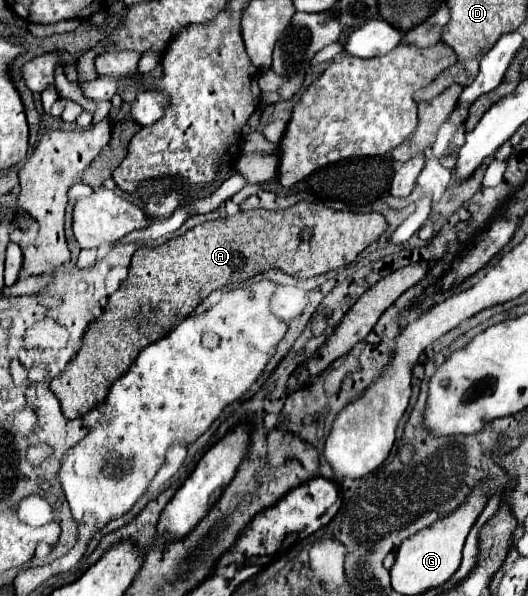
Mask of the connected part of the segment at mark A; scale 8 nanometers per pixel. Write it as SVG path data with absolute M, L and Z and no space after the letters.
M299 202L293 208L277 210L277 212L261 210L261 208L247 212L241 210L235 216L199 224L193 230L185 232L183 236L173 238L157 248L139 248L133 254L127 280L119 286L117 292L109 296L109 302L99 322L93 322L85 332L81 350L67 364L65 372L51 380L51 390L61 402L63 416L69 420L81 418L89 410L105 402L113 382L119 380L129 370L129 366L135 362L139 352L145 346L161 340L167 334L167 330L175 328L181 322L181 314L183 318L187 318L195 310L195 306L207 296L207 286L211 294L217 288L245 282L269 268L283 270L301 280L313 278L323 272L351 264L359 256L359 252L363 252L371 242L375 242L385 230L387 230L387 222L377 212L357 214L349 210L333 210L315 202Z

